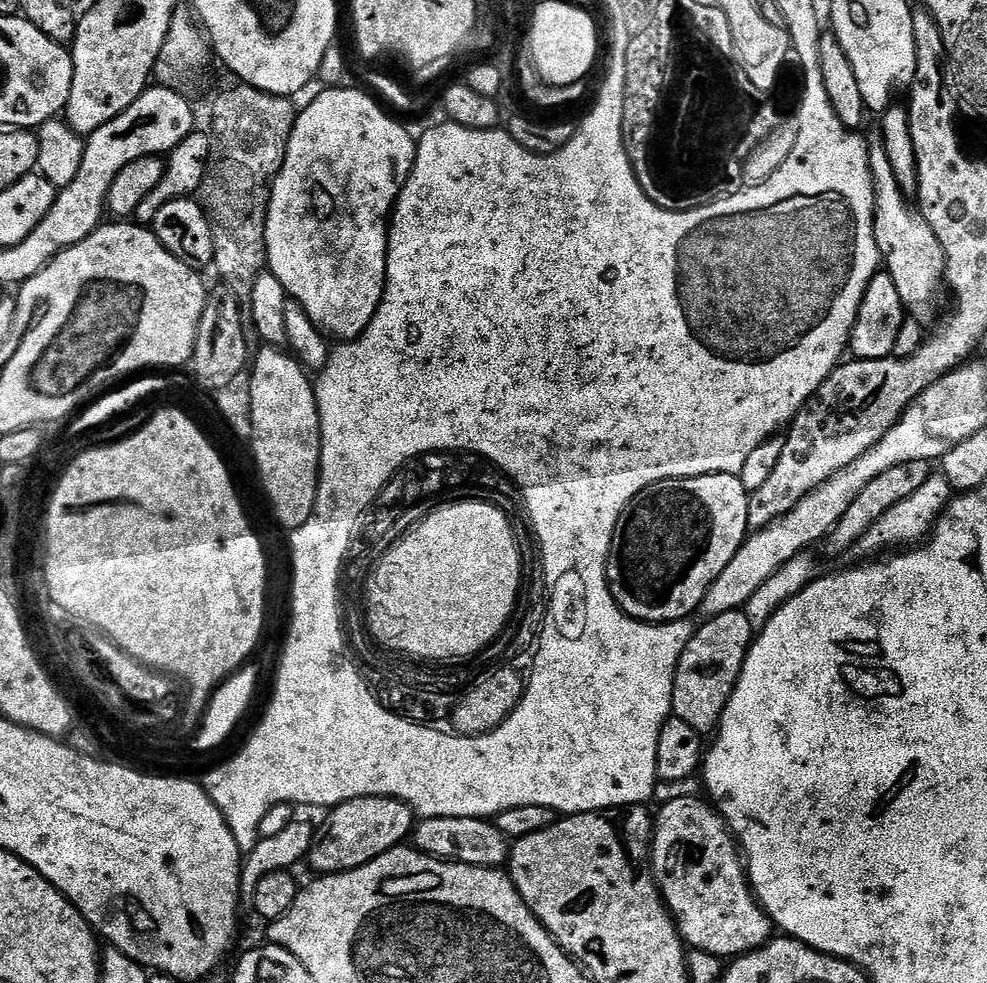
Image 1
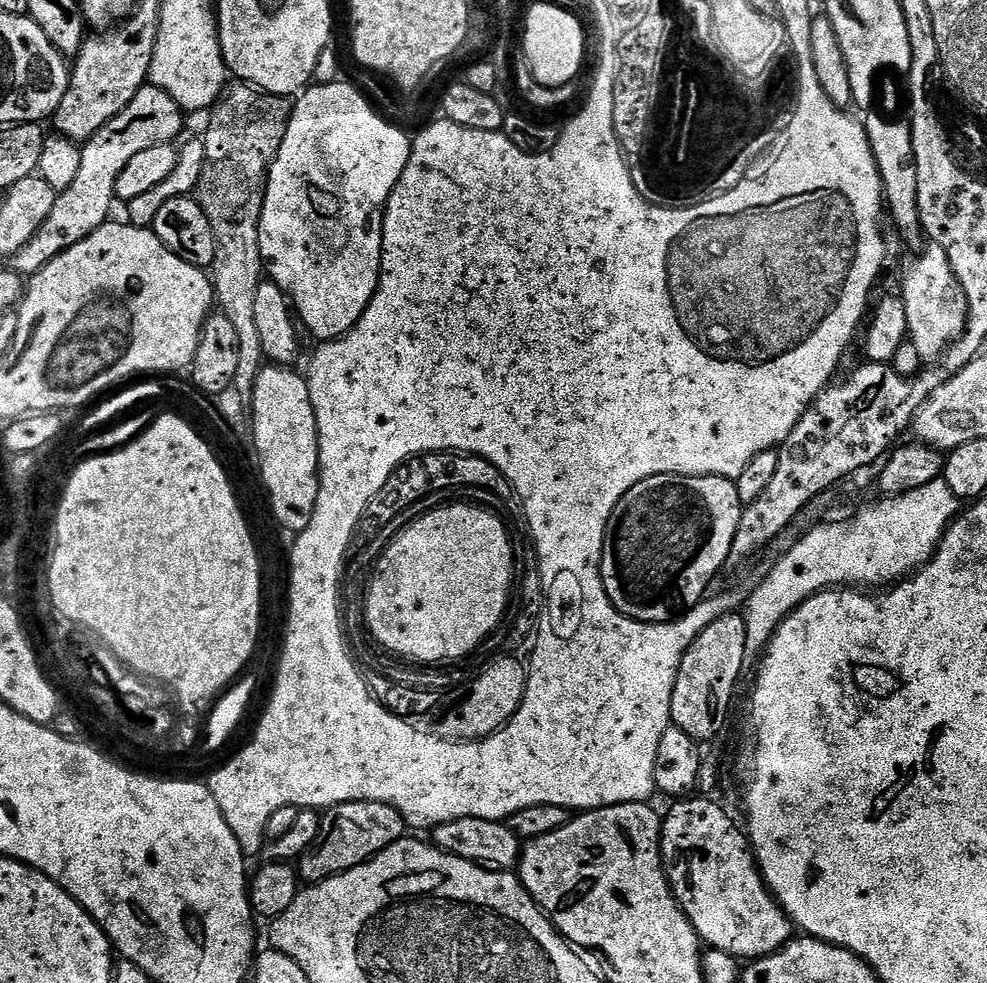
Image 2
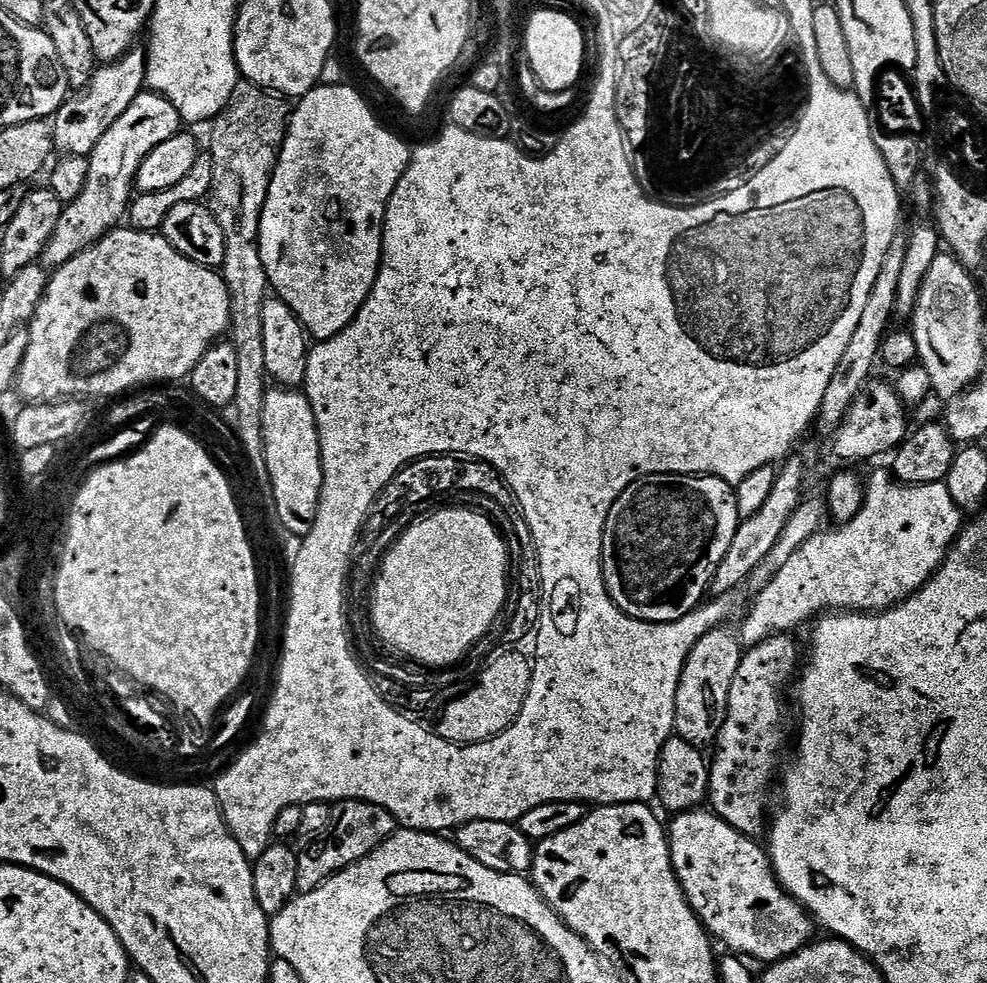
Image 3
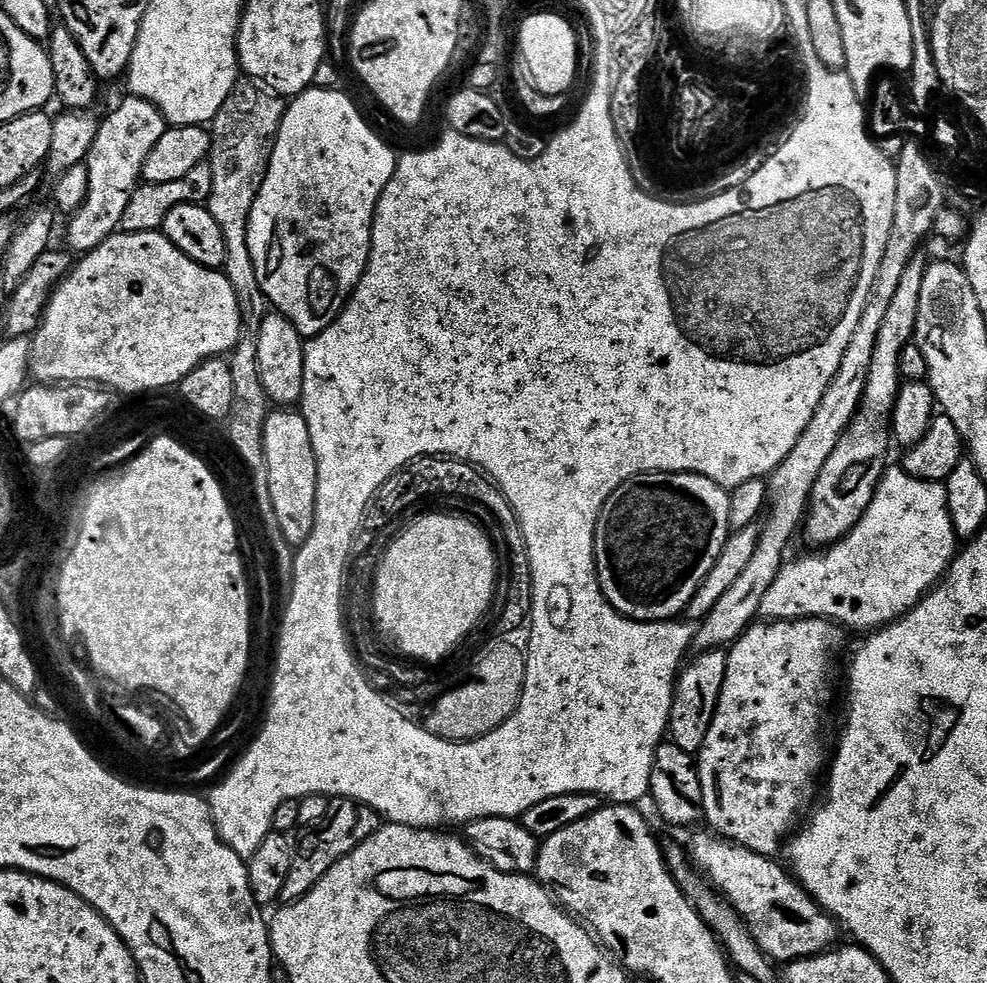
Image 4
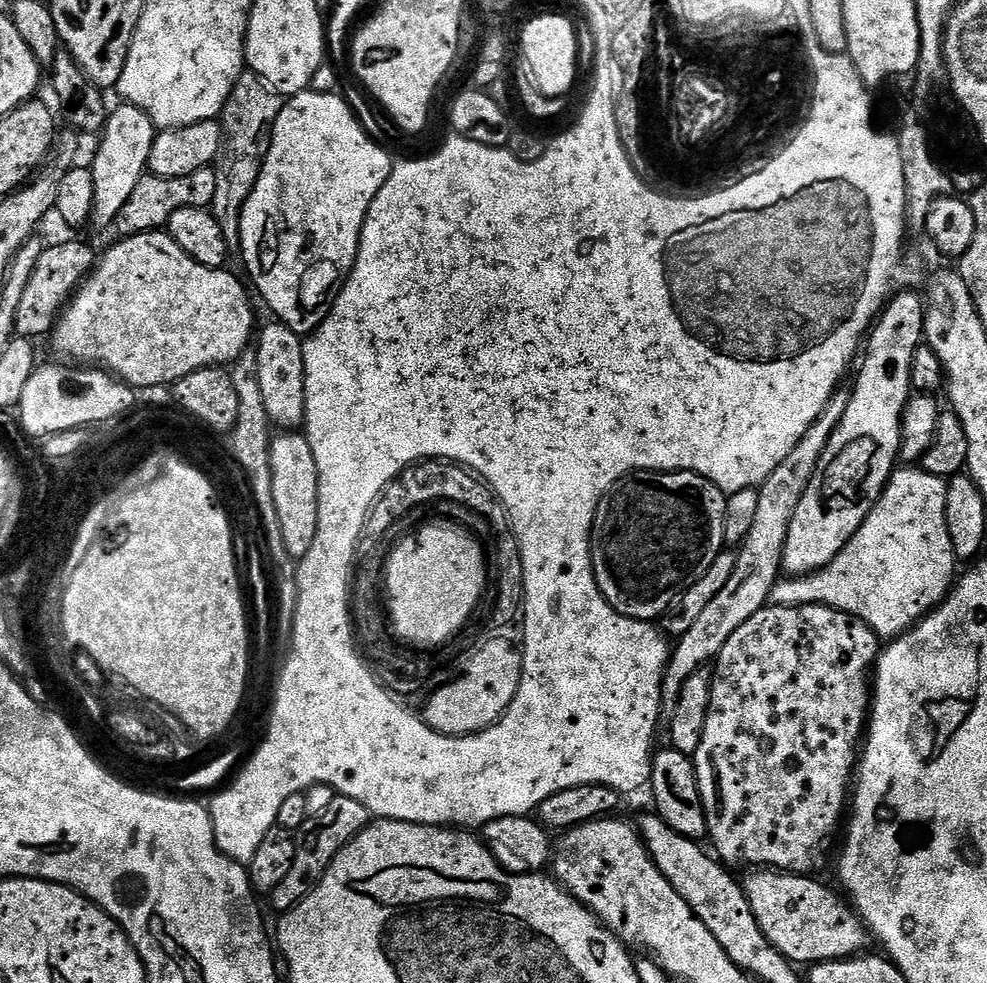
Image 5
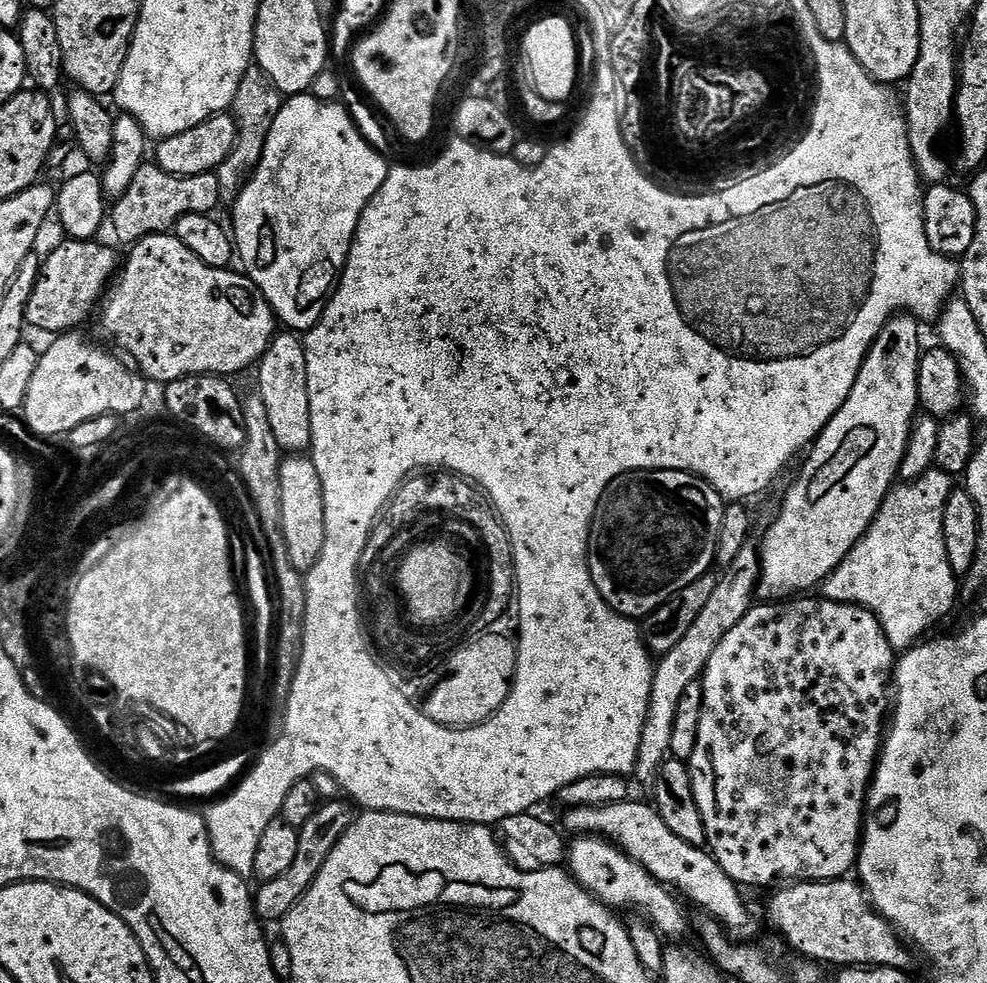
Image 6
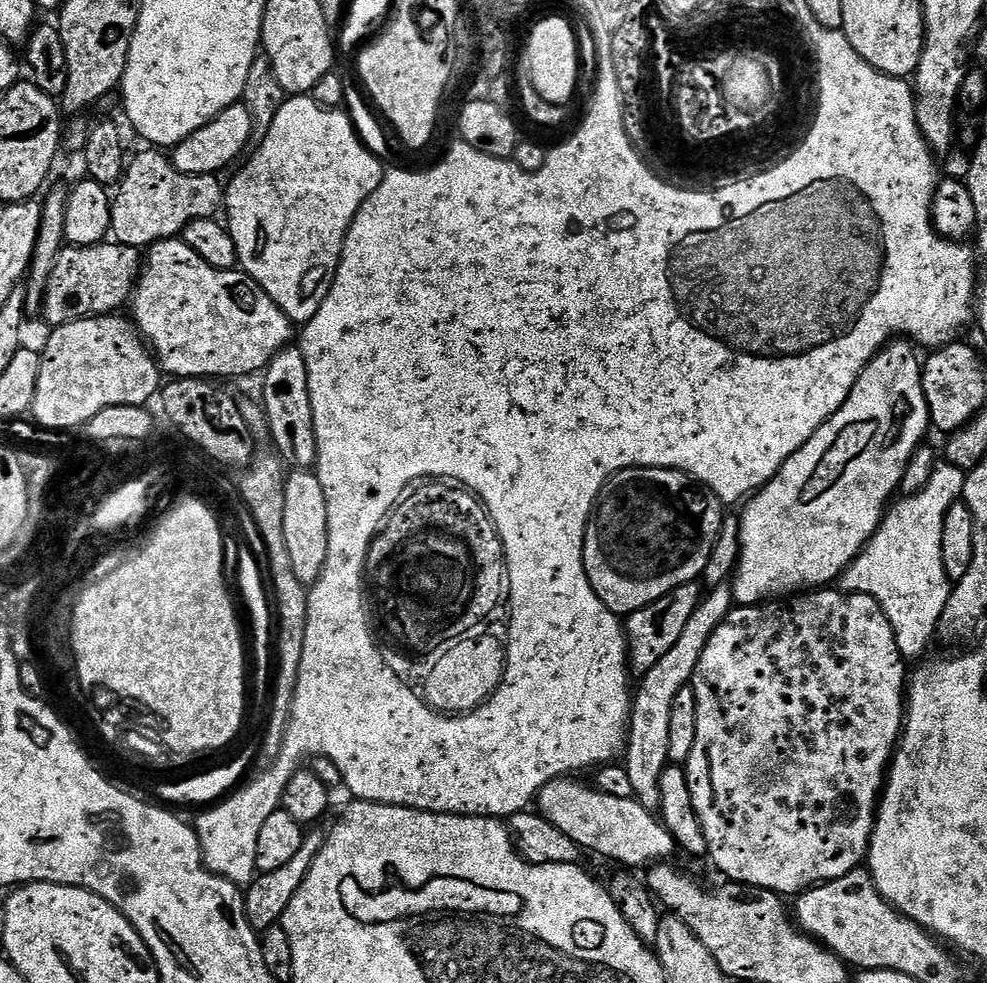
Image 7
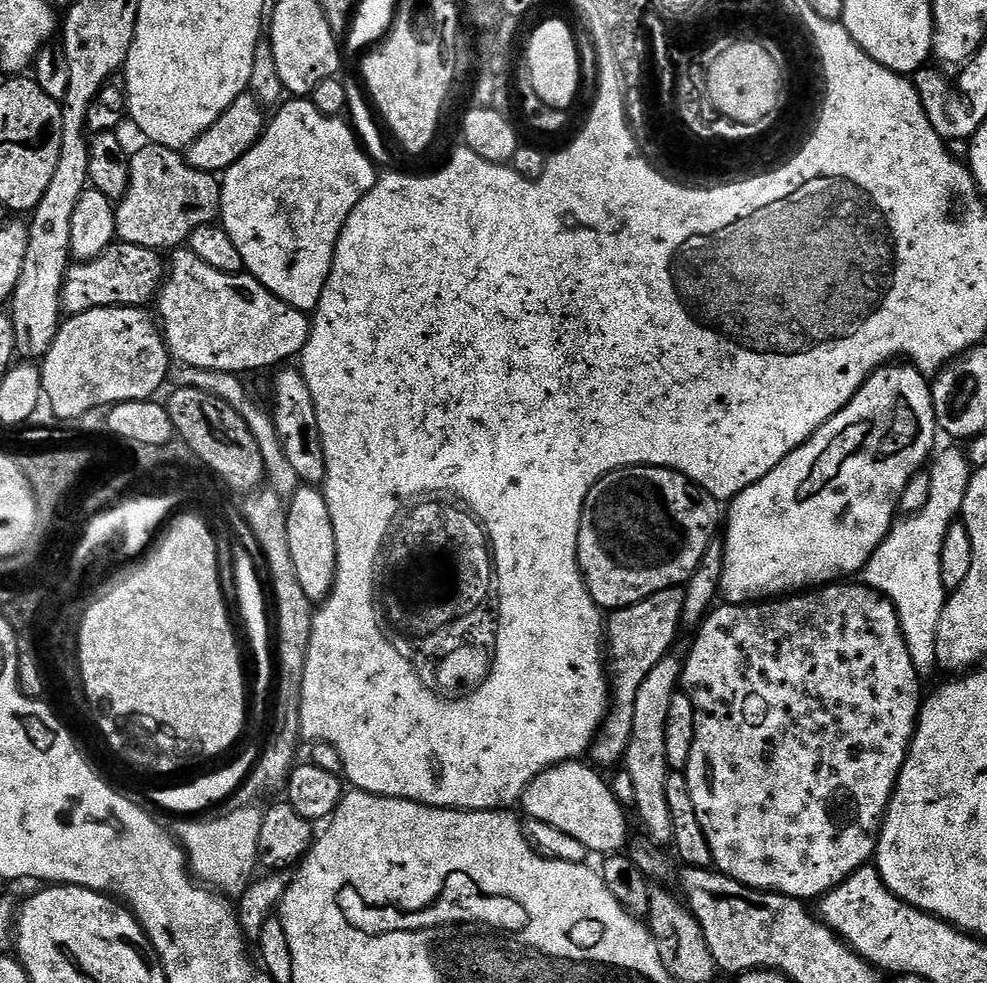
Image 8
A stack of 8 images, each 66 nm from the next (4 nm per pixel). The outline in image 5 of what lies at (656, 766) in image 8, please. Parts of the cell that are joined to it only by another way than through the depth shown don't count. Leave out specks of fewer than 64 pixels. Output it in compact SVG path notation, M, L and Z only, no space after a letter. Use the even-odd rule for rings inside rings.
M838 390L830 398L826 410L818 414L814 426L802 434L802 442L786 454L786 459L766 478L758 491L758 514L754 518L754 526L750 534L746 534L744 543L739 545L734 574L730 574L730 582L725 588L714 594L710 606L702 610L702 615L694 621L694 626L686 630L684 636L675 641L674 649L668 658L668 668L664 671L662 682L662 698L664 708L671 710L676 707L678 698L682 694L682 686L686 686L686 678L715 661L716 655L730 642L730 634L734 634L740 626L750 622L758 610L762 610L769 603L772 588L782 576L782 561L784 559L784 544L788 540L790 522L794 518L794 510L798 510L798 502L802 502L802 494L812 480L816 467L820 464L822 454L838 426L842 416L846 414L849 393Z

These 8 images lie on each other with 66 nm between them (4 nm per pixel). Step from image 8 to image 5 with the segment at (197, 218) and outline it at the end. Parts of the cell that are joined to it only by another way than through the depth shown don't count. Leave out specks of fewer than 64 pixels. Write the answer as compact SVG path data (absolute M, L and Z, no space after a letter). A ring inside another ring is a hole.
M212 166L194 170L194 174L186 174L182 178L162 178L145 174L138 186L134 186L134 194L130 194L126 206L122 206L114 225L115 231L120 231L121 237L137 236L143 232L163 229L168 219L183 208L211 209L215 185L216 170Z

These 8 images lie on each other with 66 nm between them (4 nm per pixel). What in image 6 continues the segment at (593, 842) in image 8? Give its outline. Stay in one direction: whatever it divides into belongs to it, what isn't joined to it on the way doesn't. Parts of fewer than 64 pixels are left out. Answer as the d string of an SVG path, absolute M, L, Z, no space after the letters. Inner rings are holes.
M632 803L569 807L564 812L566 814L563 827L576 836L602 836L605 840L611 840L629 858L643 866L655 880L675 890L685 901L688 899L690 903L697 904L702 910L701 913L716 920L729 933L746 931L752 924L752 916L748 913L743 898L740 897L741 885L728 877L726 870L718 866L711 852L690 846L690 842L682 842L682 838L678 838L678 834L674 834L670 826L662 822L662 818L651 803Z

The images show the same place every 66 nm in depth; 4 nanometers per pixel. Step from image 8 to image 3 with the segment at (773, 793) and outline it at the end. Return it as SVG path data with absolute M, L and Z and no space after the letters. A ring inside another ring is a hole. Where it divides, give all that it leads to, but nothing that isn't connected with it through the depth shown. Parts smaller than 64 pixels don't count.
M777 634L770 636L762 642L758 642L757 645L749 647L747 651L741 655L740 665L738 670L734 674L734 678L730 682L730 692L728 694L728 705L724 710L724 720L720 723L720 729L716 734L714 741L714 747L710 752L710 763L708 765L708 799L707 803L710 805L711 811L715 812L716 815L722 817L730 826L734 826L734 830L738 830L742 834L751 836L753 838L759 837L765 831L766 820L763 820L764 816L764 803L768 800L768 787L772 784L772 775L777 772L781 767L780 764L780 751L784 748L784 687L788 684L788 679L795 677L798 672L798 664L796 668L796 644L792 641L793 637L788 634Z

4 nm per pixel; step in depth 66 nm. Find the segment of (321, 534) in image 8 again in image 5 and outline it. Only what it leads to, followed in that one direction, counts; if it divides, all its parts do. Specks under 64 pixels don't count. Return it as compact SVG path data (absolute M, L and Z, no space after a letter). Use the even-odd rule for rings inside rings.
M296 430L277 435L270 450L270 466L274 478L274 506L278 506L282 539L286 541L288 555L298 562L310 546L314 546L314 534L318 534L318 466L307 435Z

